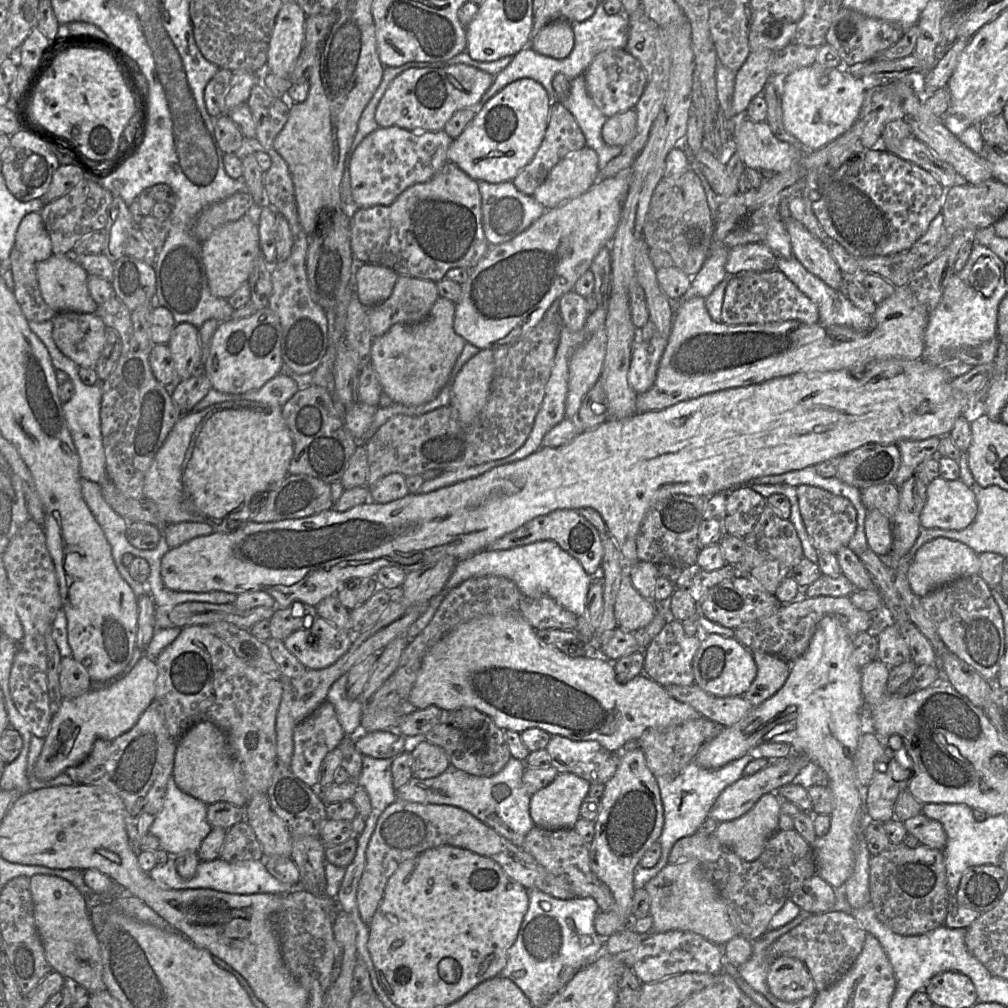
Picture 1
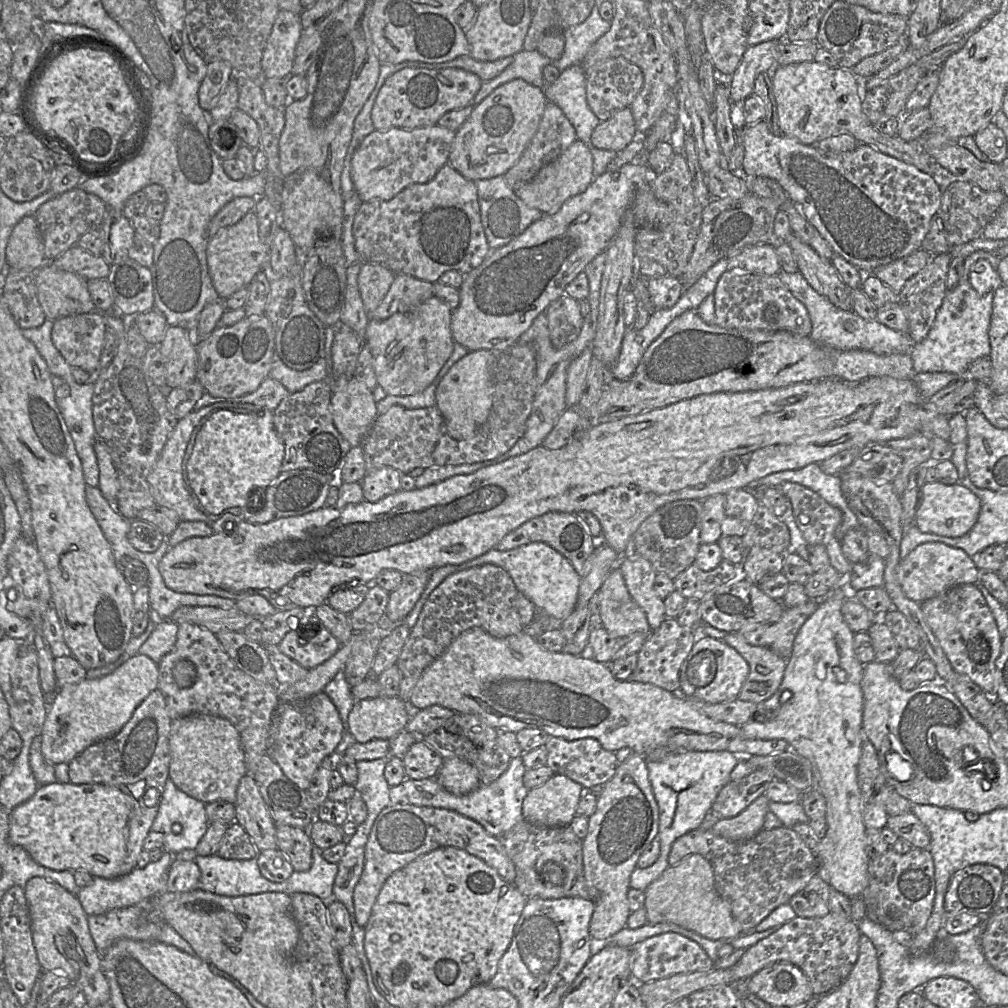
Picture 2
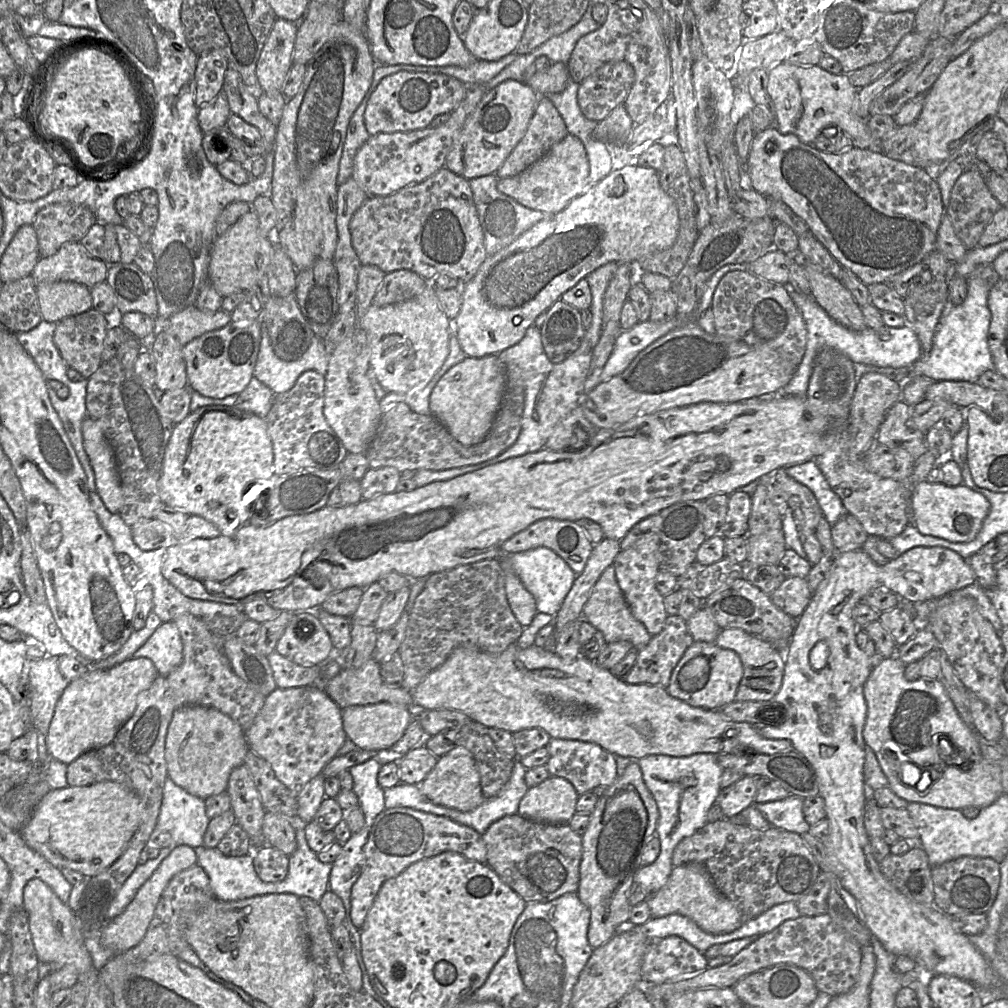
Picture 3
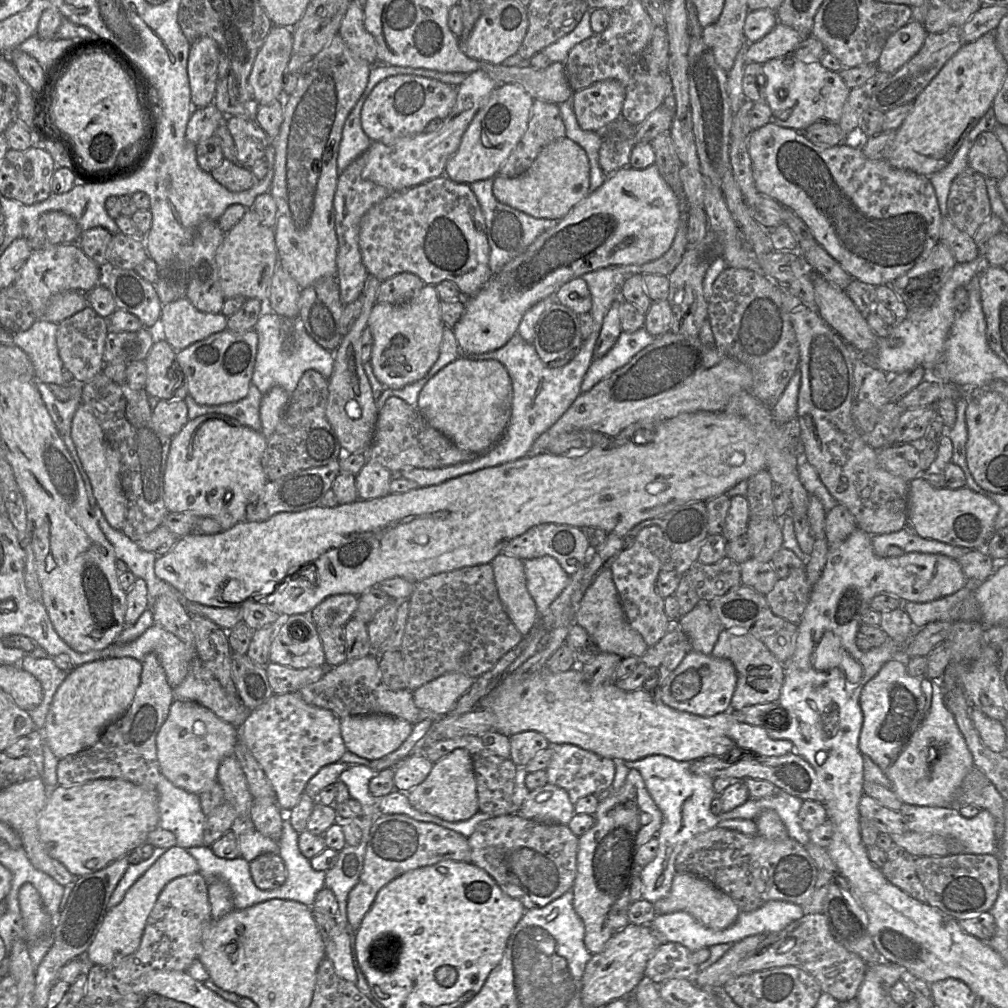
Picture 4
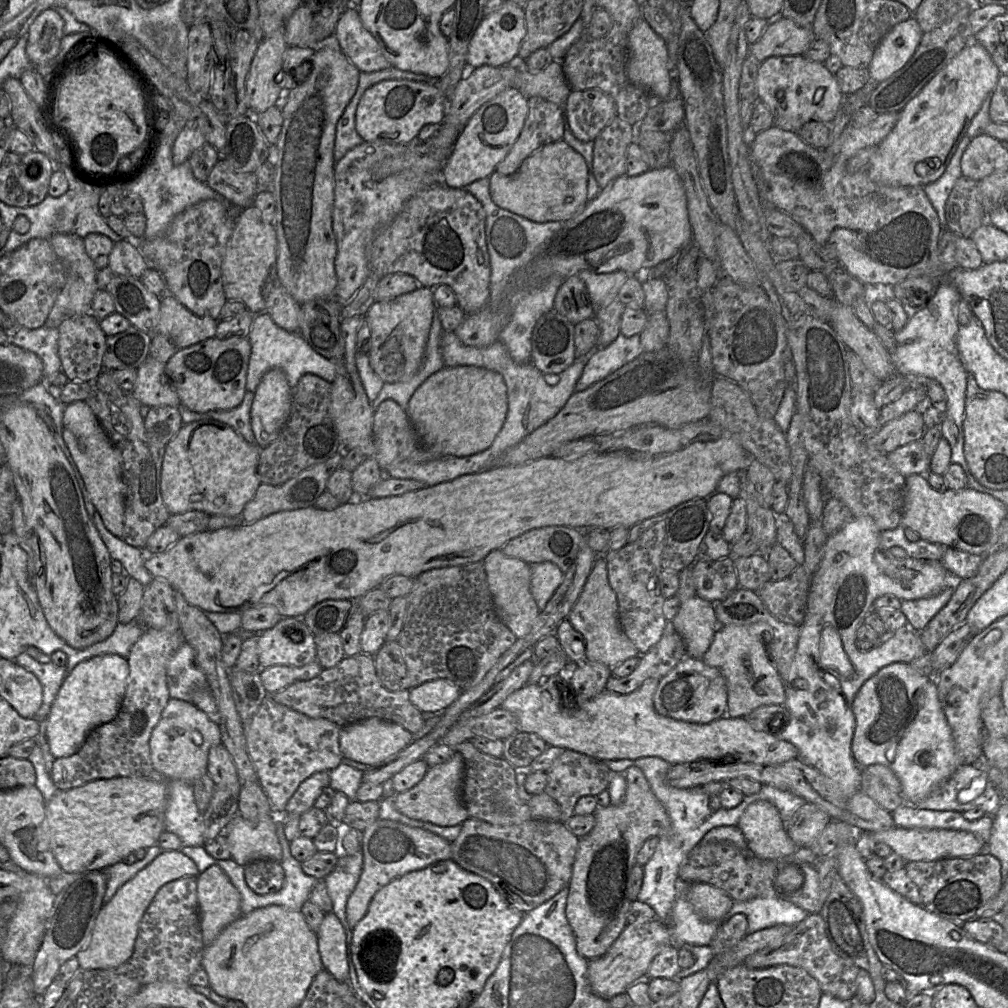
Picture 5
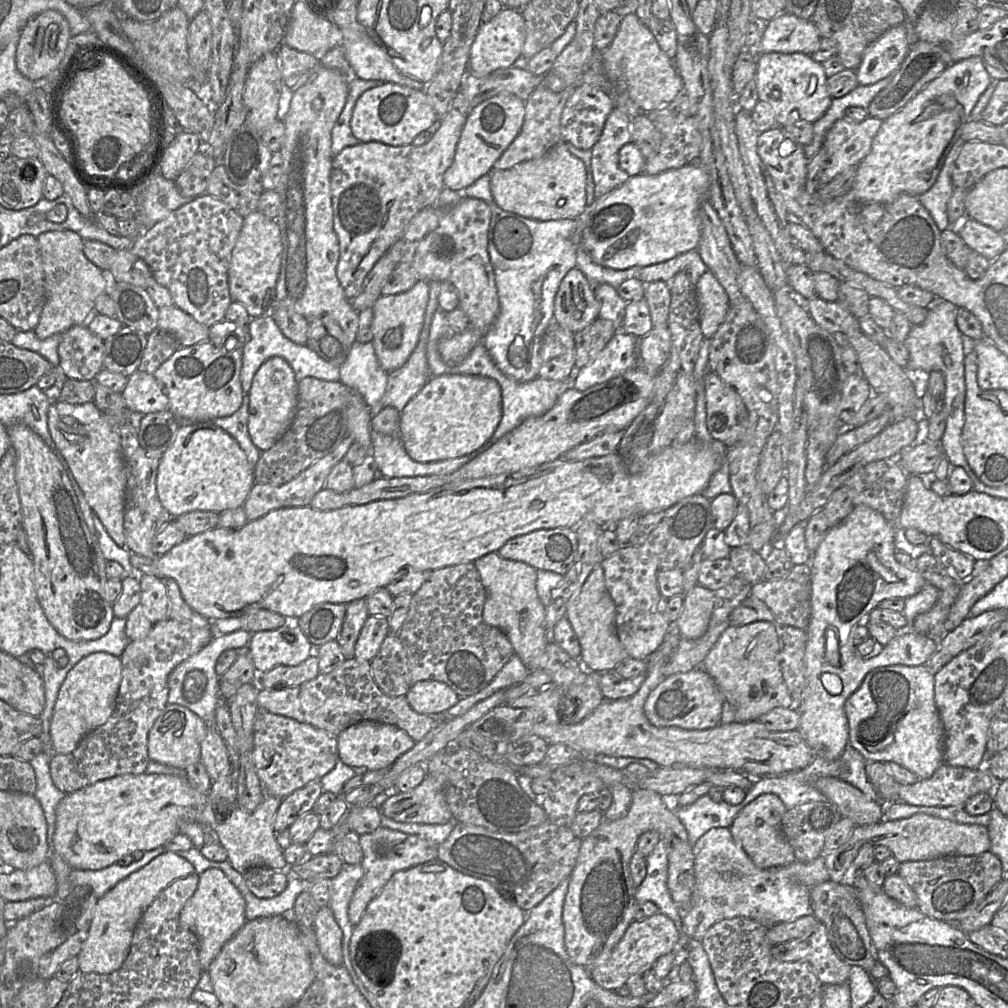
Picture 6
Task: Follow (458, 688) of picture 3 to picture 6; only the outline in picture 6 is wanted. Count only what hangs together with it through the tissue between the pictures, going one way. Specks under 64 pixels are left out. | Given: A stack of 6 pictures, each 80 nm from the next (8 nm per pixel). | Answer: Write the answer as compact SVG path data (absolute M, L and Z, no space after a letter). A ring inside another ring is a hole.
M657 649L645 660L646 676L639 690L630 697L617 700L605 700L582 722L564 724L560 719L560 698L564 688L553 685L546 686L537 694L524 695L507 705L510 708L529 708L535 712L535 724L532 734L543 738L550 744L567 744L578 748L584 755L604 754L613 757L632 757L649 759L659 767L685 766L718 770L734 770L742 772L753 779L784 775L809 766L815 754L809 747L799 730L771 732L757 721L733 722L719 724L706 730L685 730L679 727L656 727L652 725L644 713L644 704L649 694L659 685L662 679L662 668L668 659ZM437 680L413 683L405 696L414 711L425 715L446 712L460 699L452 688Z

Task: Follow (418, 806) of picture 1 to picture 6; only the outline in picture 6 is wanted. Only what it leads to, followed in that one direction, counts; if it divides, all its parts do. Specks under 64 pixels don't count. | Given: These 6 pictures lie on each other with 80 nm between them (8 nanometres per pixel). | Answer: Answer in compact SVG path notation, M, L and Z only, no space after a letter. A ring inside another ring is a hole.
M379 826L371 833L359 835L359 843L363 852L362 877L348 907L349 920L353 925L361 920L368 904L396 872L434 860L438 855L437 844L417 835L406 834L383 826Z

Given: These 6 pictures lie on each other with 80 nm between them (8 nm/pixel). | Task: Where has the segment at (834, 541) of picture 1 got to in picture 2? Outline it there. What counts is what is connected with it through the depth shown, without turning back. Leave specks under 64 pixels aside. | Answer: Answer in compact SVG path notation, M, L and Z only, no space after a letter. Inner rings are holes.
M785 482L780 490L793 506L795 521L809 545L826 545L842 523L842 511L798 483Z

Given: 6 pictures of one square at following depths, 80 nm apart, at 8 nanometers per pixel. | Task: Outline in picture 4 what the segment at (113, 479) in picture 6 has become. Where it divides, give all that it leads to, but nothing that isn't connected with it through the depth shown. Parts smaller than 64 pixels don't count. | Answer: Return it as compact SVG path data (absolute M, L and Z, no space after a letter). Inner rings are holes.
M81 404L72 419L71 438L92 485L93 494L109 525L121 530L126 518L127 499L120 479L120 453L106 439L92 412Z

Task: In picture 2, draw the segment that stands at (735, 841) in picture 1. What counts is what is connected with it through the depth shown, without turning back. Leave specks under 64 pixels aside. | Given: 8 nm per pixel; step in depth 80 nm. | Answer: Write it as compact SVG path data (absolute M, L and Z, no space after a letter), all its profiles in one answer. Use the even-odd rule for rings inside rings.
M762 795L740 814L720 819L712 828L713 832L729 840L741 841L753 838L763 828L770 800Z

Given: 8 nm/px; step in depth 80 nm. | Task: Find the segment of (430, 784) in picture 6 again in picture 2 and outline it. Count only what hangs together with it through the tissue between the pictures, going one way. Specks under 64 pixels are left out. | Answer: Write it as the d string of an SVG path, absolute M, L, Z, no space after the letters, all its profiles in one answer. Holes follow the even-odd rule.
M455 757L444 759L435 778L448 792L458 796L469 794L481 785L477 769Z

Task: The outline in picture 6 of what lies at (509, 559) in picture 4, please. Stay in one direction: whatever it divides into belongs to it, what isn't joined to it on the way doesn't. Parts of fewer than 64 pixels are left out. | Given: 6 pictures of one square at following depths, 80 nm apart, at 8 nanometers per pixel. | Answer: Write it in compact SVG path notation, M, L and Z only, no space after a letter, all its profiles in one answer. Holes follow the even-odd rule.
M491 552L475 560L481 582L486 591L483 621L500 629L511 642L514 653L528 671L541 669L541 658L549 641L545 628L545 606L536 591L536 569L530 565L504 559L497 552Z

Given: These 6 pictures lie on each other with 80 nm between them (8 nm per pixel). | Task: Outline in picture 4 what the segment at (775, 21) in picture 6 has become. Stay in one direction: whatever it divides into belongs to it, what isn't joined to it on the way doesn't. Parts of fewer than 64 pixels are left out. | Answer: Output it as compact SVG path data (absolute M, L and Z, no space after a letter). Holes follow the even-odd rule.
M778 22L761 40L748 43L746 63L764 64L775 58L791 55L804 37L793 28Z

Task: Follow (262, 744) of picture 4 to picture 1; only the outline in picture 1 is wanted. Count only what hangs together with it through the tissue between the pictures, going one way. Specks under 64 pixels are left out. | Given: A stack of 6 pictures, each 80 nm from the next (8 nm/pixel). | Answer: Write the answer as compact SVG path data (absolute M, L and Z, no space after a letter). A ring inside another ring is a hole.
M324 701L314 712L302 720L293 732L293 755L289 765L290 771L307 786L316 788L320 779L320 768L324 757L339 747L346 735L338 720L334 706Z

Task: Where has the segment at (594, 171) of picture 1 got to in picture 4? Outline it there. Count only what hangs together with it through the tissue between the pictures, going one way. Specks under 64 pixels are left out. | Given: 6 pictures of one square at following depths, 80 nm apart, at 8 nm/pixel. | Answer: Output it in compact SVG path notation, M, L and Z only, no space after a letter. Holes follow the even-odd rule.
M562 138L544 147L532 165L520 176L513 178L497 174L493 178L493 195L502 204L510 206L534 218L562 219L590 192L590 163L585 150L574 141Z

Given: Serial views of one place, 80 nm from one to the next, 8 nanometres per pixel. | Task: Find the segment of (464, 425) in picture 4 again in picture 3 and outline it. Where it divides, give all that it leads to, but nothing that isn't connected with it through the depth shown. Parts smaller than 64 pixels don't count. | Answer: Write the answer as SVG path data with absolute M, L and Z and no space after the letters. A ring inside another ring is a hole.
M498 354L465 356L438 380L429 397L430 413L462 445L472 446L485 439L501 405L507 385L507 371Z

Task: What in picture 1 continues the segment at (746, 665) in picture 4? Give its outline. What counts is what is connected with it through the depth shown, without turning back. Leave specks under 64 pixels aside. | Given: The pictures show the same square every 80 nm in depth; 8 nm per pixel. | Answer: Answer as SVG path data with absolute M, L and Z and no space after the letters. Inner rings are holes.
M751 652L757 665L757 675L743 696L757 707L783 687L789 677L792 663L770 653Z

